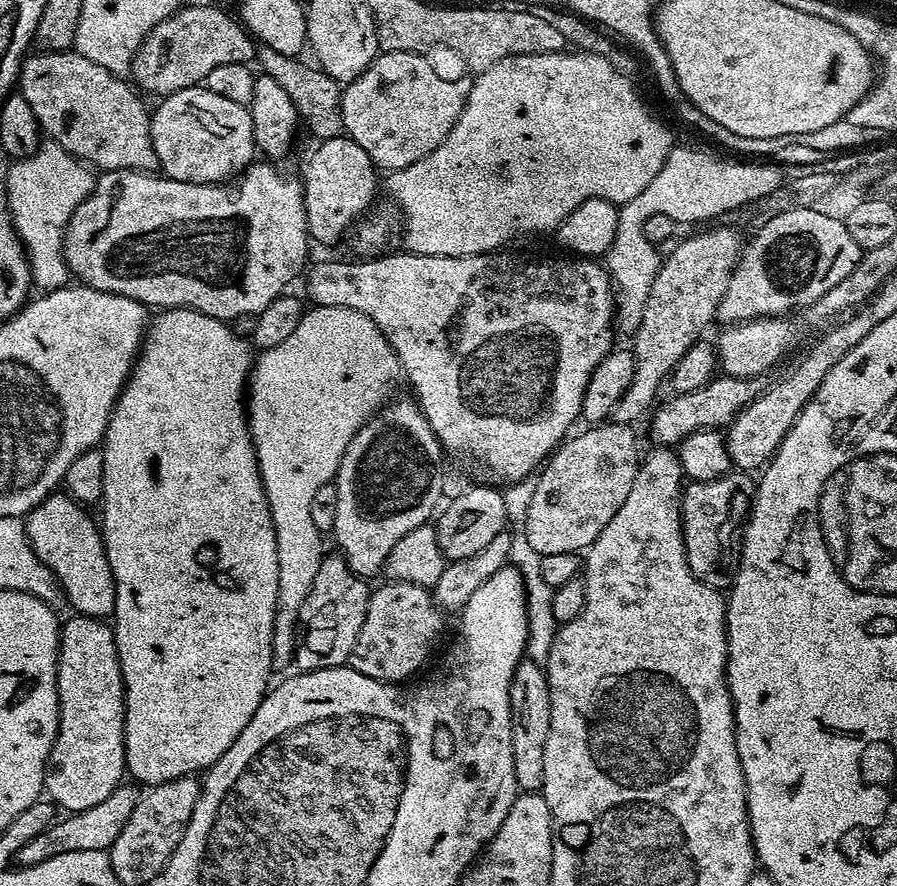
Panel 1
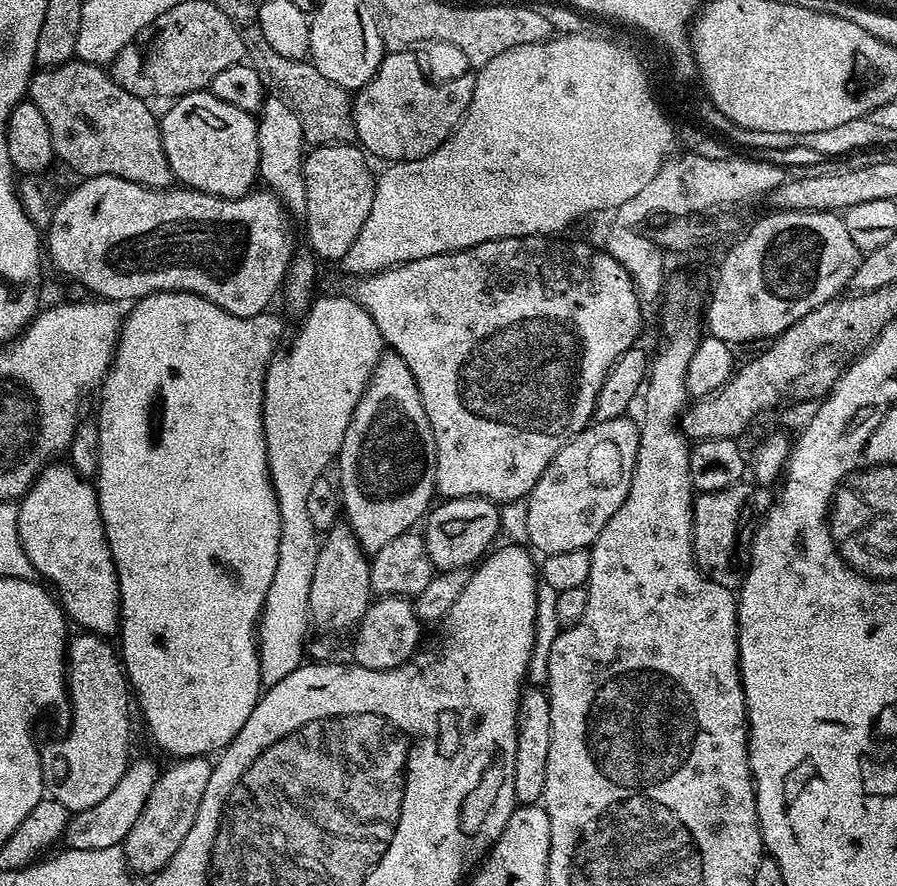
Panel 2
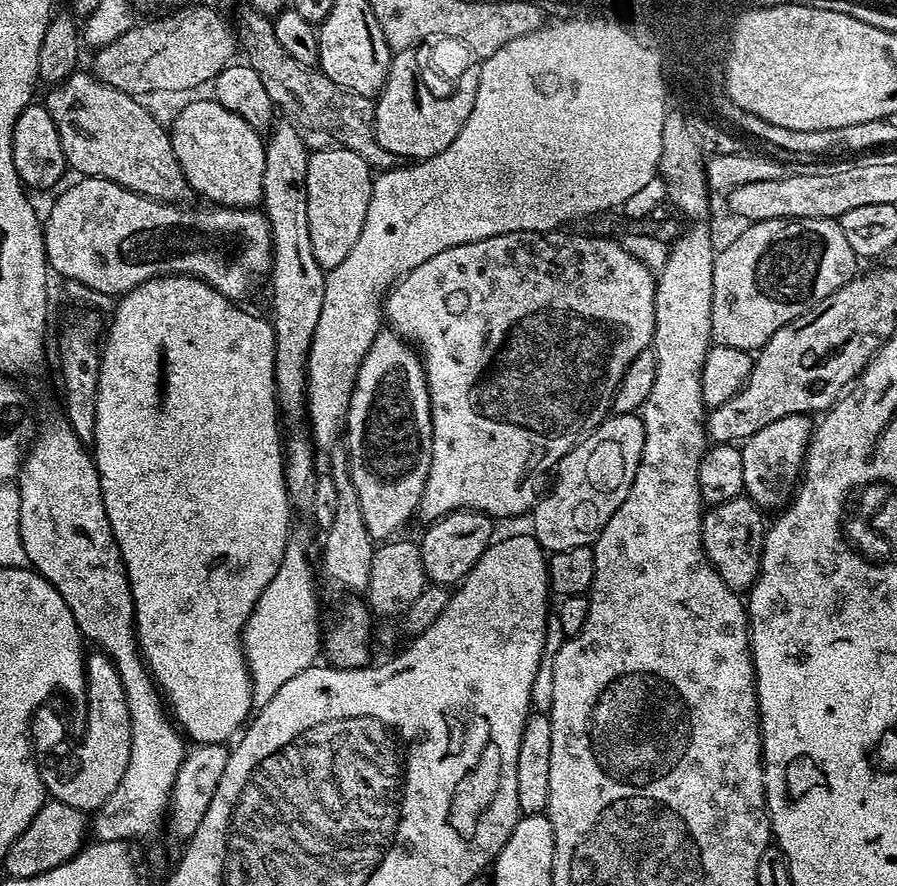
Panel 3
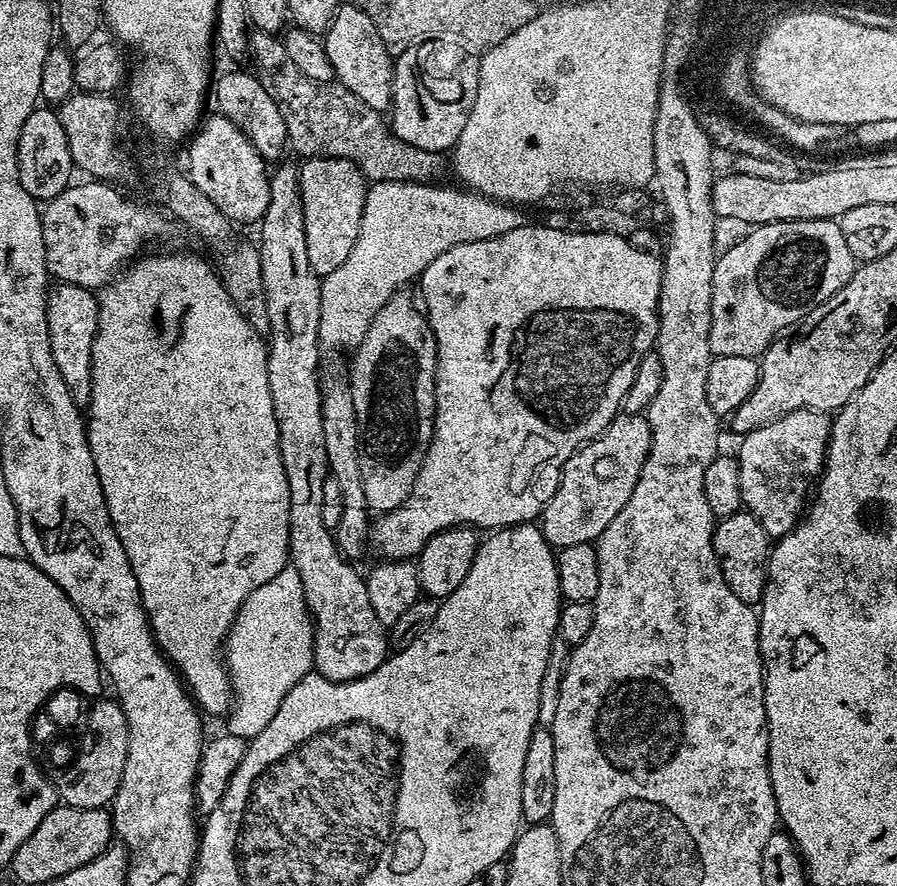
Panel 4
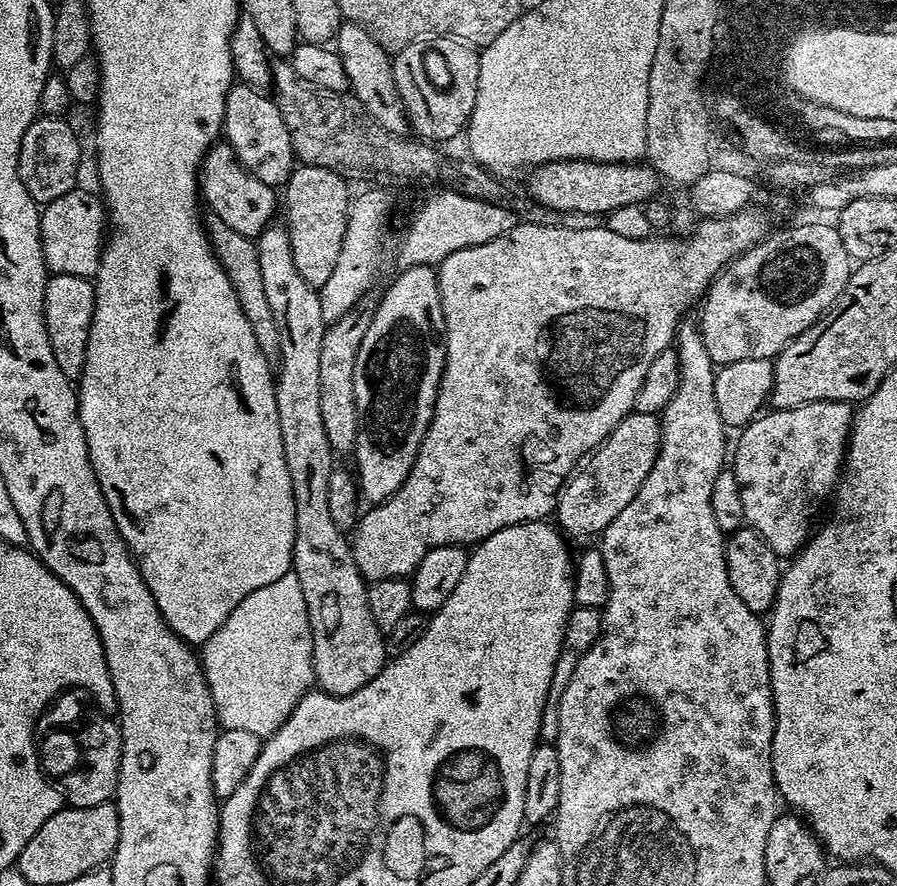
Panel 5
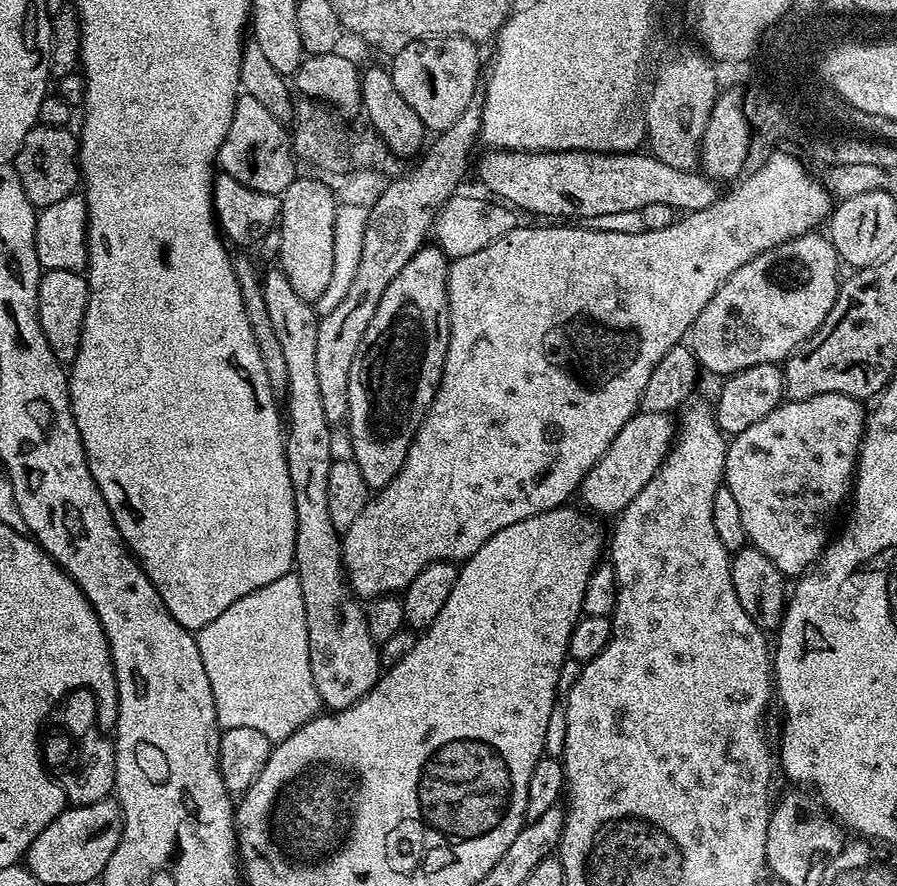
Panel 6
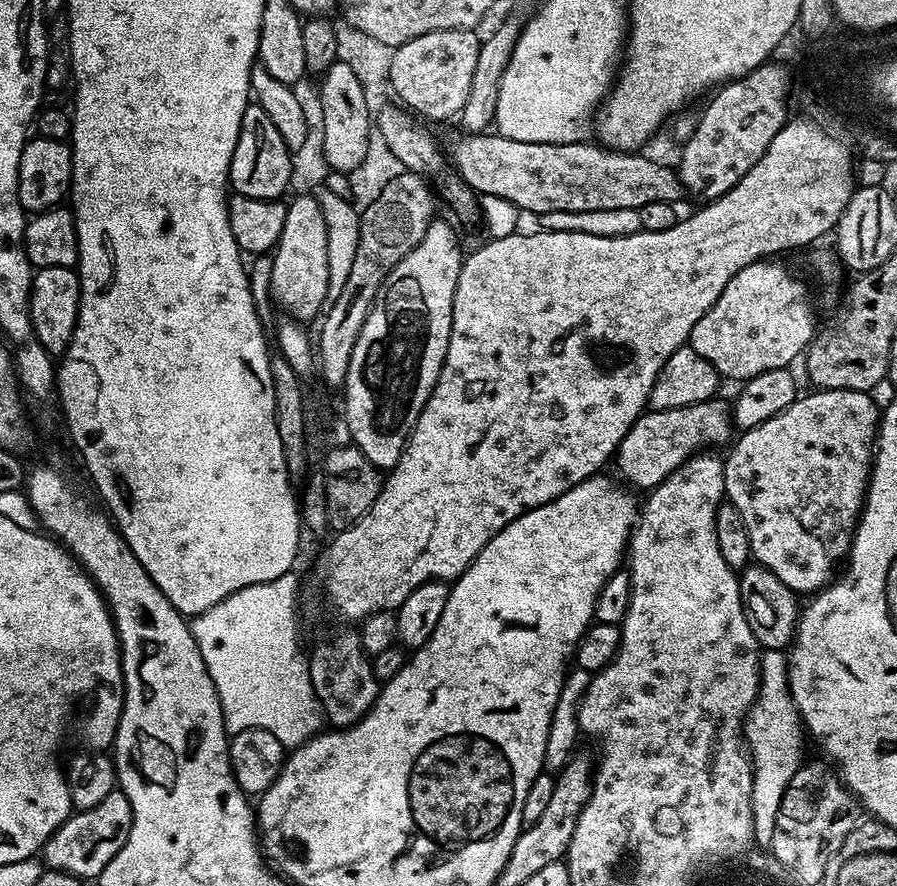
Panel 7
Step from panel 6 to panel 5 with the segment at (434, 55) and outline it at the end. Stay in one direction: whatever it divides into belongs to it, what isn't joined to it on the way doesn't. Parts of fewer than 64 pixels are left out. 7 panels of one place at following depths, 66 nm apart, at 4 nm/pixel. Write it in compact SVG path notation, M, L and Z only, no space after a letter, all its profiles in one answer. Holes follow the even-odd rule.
M417 42L406 46L401 52L395 53L392 61L394 82L398 86L398 94L408 111L408 122L411 131L417 137L428 142L452 140L463 133L474 110L476 91L478 90L478 74L480 73L480 52L472 46L456 46L452 52L452 88L443 92L432 85L428 77L428 68L424 65L423 43Z

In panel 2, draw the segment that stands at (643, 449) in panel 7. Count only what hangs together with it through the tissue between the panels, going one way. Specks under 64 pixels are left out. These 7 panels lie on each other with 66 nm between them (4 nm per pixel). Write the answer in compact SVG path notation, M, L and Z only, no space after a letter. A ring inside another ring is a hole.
M625 414L606 422L593 422L570 442L566 442L566 446L562 446L558 454L554 454L550 466L546 466L542 478L538 478L534 490L526 497L528 509L524 512L524 528L528 531L527 543L537 553L540 551L540 554L549 556L562 554L562 550L591 549L598 534L602 534L602 526L606 526L606 522L614 518L614 510L618 510L618 506L626 502L640 441L640 425L630 417L631 415Z

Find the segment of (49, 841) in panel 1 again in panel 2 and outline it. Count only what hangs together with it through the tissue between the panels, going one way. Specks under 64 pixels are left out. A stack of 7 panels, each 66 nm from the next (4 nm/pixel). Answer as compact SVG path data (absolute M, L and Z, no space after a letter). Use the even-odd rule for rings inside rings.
M133 759L126 774L122 774L122 779L118 781L118 786L114 786L114 790L110 790L110 794L106 794L106 798L102 798L98 806L77 812L69 819L62 837L63 843L69 849L123 845L126 834L130 834L130 826L134 826L138 814L142 812L150 790L154 790L157 778L158 767L156 768L154 761Z

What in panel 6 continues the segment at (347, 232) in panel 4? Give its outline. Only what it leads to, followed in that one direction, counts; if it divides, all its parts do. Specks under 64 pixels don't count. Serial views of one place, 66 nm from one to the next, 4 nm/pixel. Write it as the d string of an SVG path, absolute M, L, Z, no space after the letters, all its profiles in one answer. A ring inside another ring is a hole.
M297 175L290 186L279 196L280 219L278 221L278 233L280 232L280 264L279 271L286 274L290 286L294 286L296 293L306 301L318 302L322 293L326 291L326 285L330 283L334 271L334 218L338 201L335 193L324 184L323 179L312 176Z

